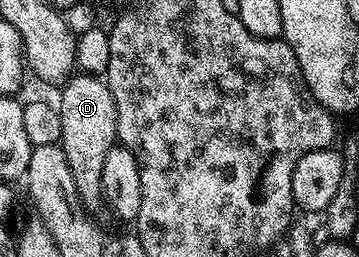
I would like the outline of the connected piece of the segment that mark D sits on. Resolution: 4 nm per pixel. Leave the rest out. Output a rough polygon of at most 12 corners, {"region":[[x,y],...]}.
{"region":[[100,75],[63,82],[59,146],[85,210],[102,205],[102,162],[118,141]]}

